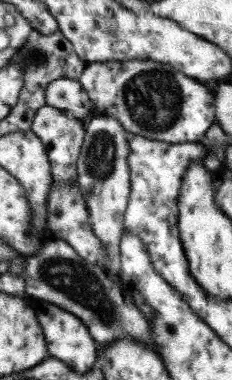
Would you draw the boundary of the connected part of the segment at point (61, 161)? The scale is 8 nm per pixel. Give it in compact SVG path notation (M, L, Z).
M43 105L33 116L30 130L41 140L49 160L52 181L72 183L76 181L76 161L82 150L85 122L67 116L67 113Z

